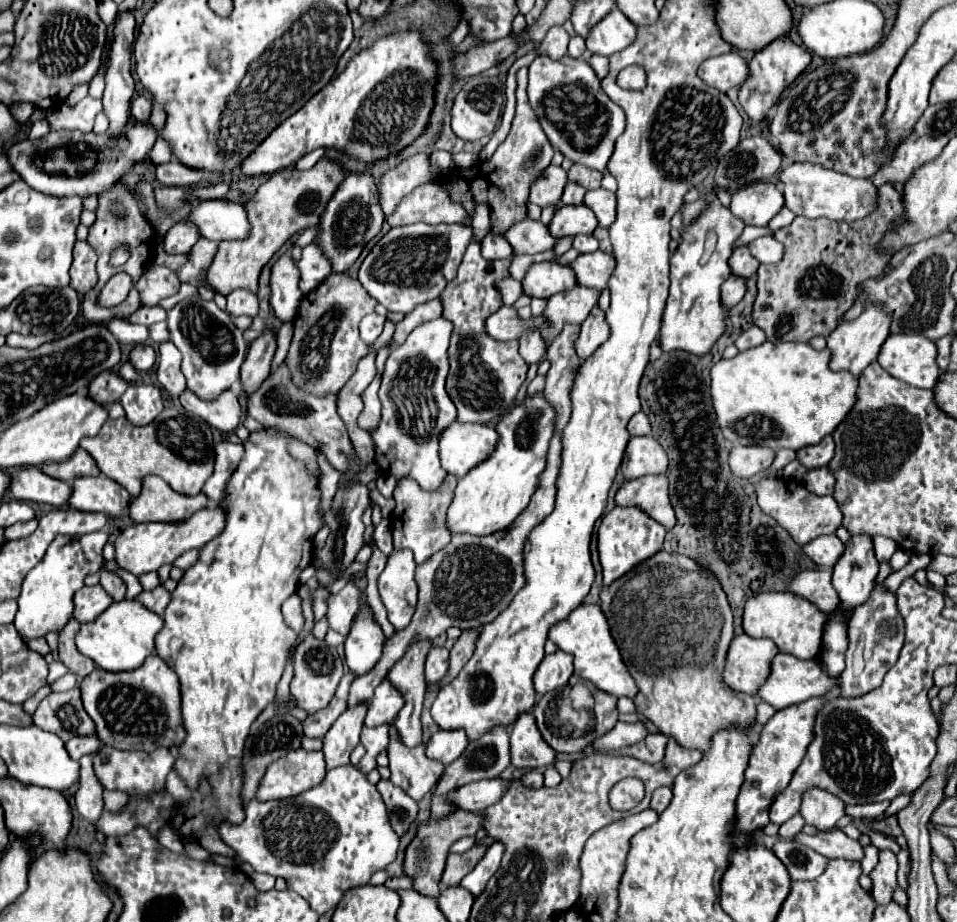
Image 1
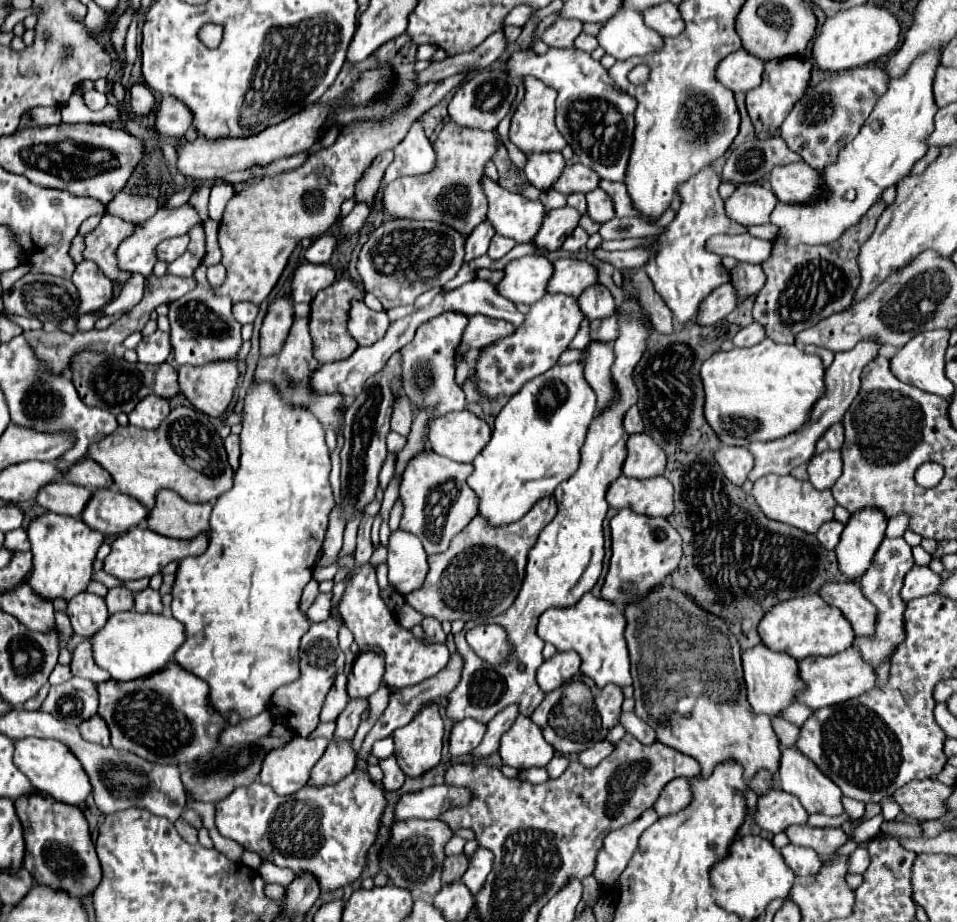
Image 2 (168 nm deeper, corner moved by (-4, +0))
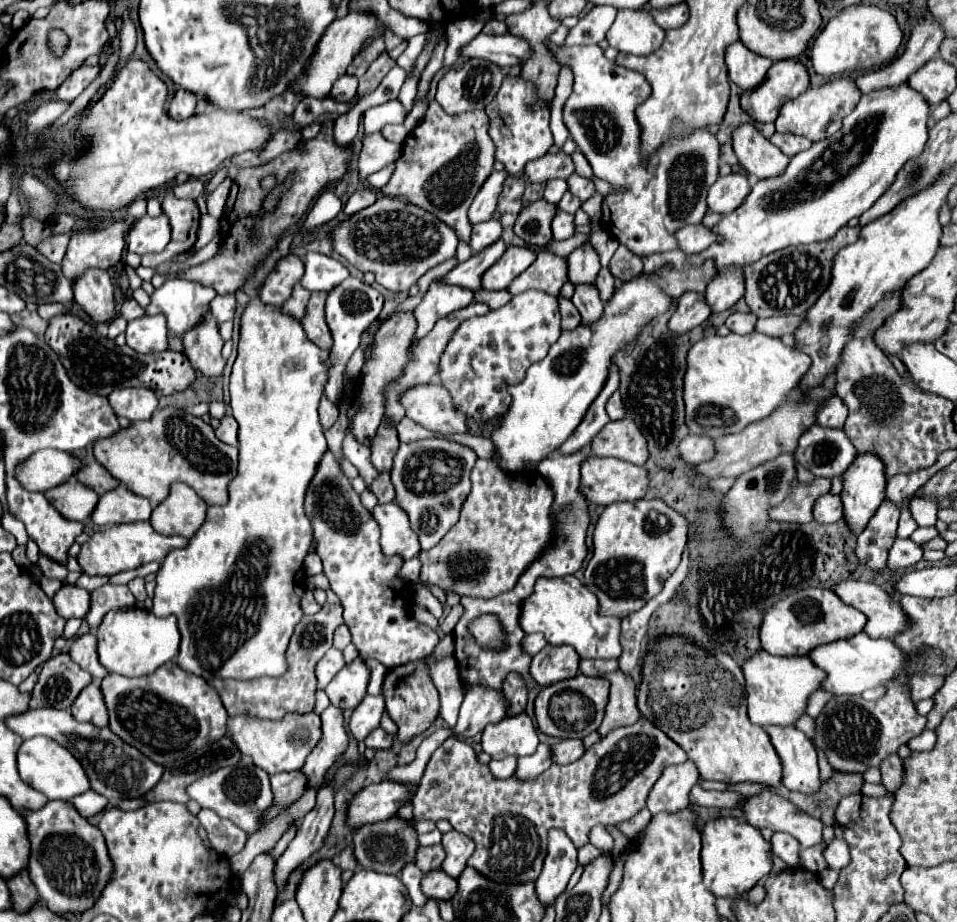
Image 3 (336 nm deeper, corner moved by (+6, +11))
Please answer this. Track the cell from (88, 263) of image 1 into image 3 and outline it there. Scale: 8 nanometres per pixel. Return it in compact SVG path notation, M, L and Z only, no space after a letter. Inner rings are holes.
M88 269L72 287L74 301L90 315L94 323L110 323L116 317L116 285L106 271Z

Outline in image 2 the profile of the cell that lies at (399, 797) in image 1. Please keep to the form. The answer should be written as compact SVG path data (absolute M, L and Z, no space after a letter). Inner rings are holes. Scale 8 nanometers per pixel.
M390 756L386 760L380 760L380 768L384 772L384 778L382 778L382 786L386 792L396 792L404 786L404 774L402 770L398 768L396 764L396 758Z

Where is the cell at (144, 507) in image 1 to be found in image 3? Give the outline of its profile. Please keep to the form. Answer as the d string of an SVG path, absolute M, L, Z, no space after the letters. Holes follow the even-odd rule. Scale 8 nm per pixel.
M174 483L170 489L170 495L154 509L150 523L162 535L182 535L182 537L190 539L204 523L206 509L208 509L208 503L204 499L200 499L200 495L192 487L188 487L186 483Z

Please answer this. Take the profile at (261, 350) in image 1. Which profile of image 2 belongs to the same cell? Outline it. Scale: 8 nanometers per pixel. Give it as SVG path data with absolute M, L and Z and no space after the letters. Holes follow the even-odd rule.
M278 298L270 304L268 314L264 316L264 324L260 330L260 358L276 354L286 342L286 334L294 322L292 302L290 298Z

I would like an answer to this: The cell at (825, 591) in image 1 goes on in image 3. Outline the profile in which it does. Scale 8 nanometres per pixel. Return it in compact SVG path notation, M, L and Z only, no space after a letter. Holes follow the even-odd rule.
M842 581L834 587L834 593L840 595L844 603L860 609L868 617L864 631L874 639L894 637L910 627L910 619L904 615L900 601L892 599L892 595L888 595L876 583Z

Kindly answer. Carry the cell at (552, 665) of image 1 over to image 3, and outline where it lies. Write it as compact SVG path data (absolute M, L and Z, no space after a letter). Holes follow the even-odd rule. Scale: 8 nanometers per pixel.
M546 645L530 665L530 675L538 685L552 685L560 679L570 679L578 673L580 657L570 645Z

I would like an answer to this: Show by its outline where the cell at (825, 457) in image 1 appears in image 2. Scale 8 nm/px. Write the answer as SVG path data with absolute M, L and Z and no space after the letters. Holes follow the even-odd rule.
M838 422L818 438L818 446L814 454L822 454L826 450L840 450L842 444L844 444L844 428L842 428L842 422Z

